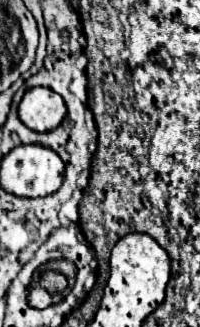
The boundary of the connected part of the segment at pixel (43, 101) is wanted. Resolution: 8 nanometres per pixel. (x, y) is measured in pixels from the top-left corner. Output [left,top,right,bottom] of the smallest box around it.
[19,87,67,133]

